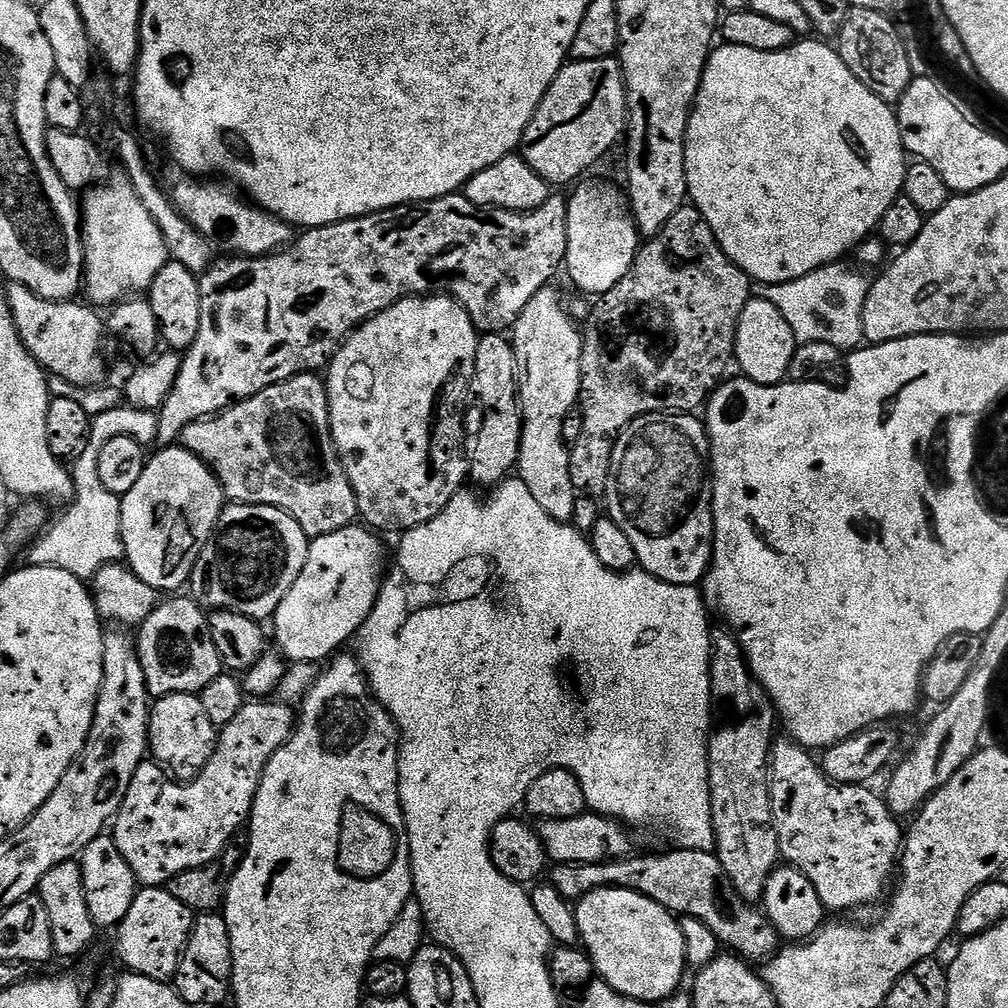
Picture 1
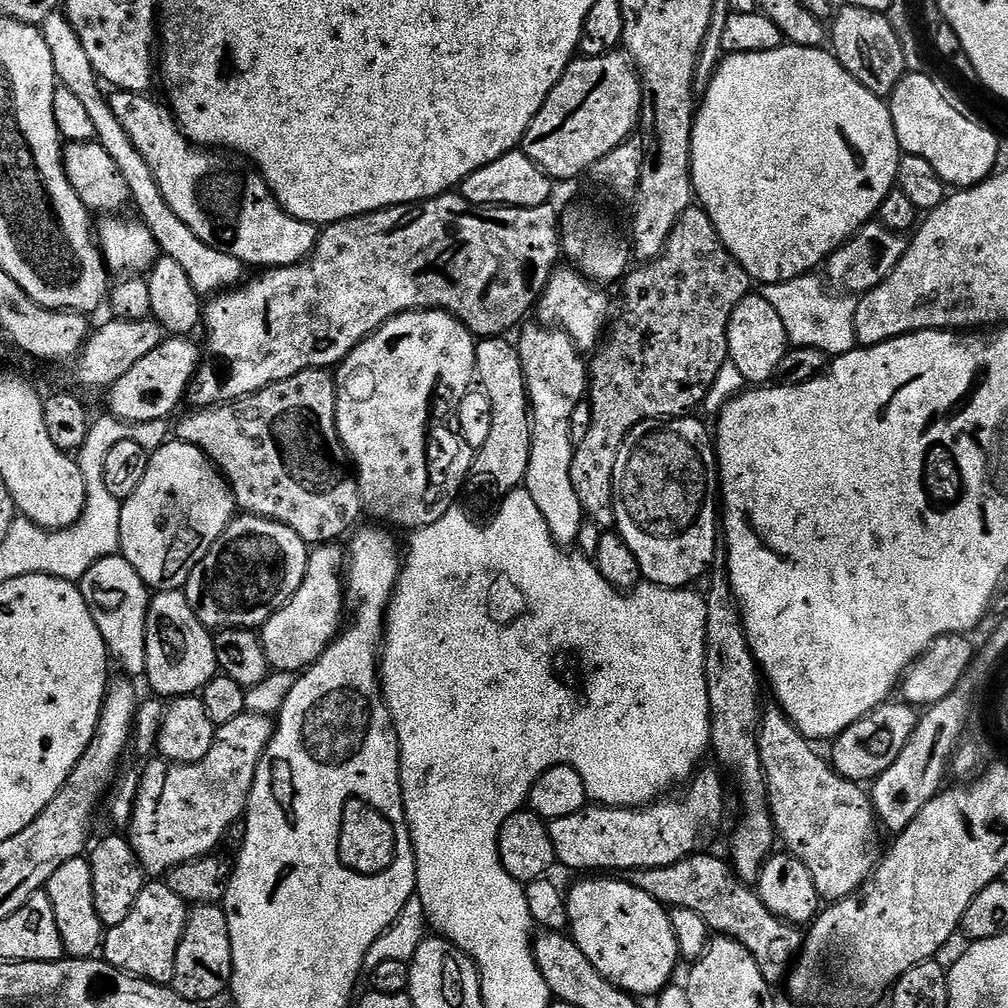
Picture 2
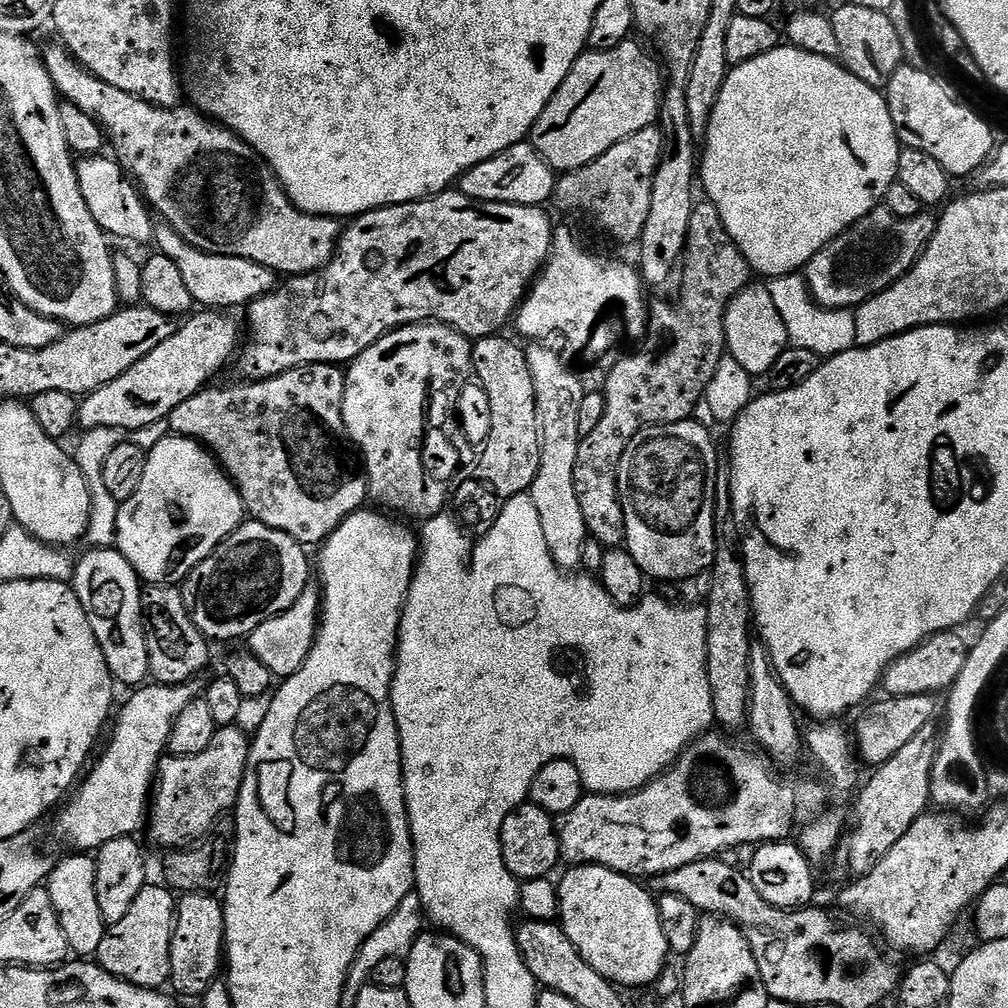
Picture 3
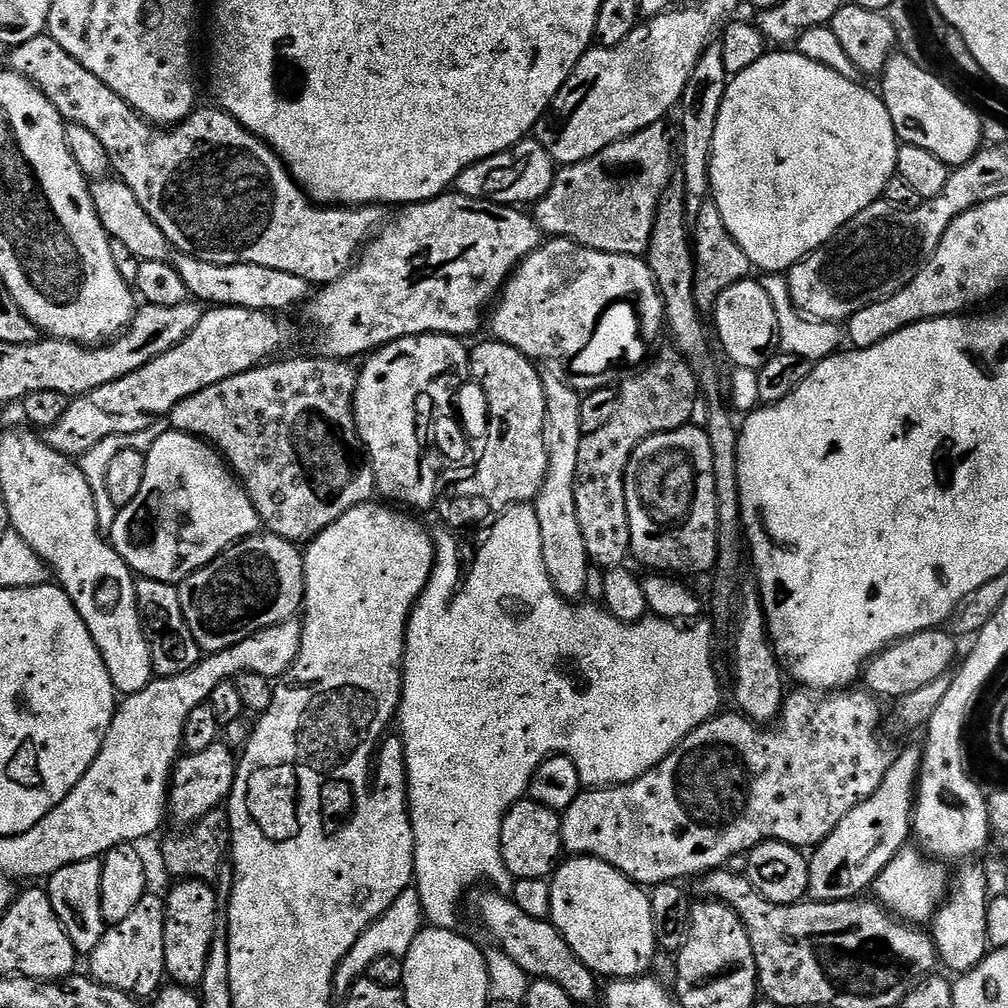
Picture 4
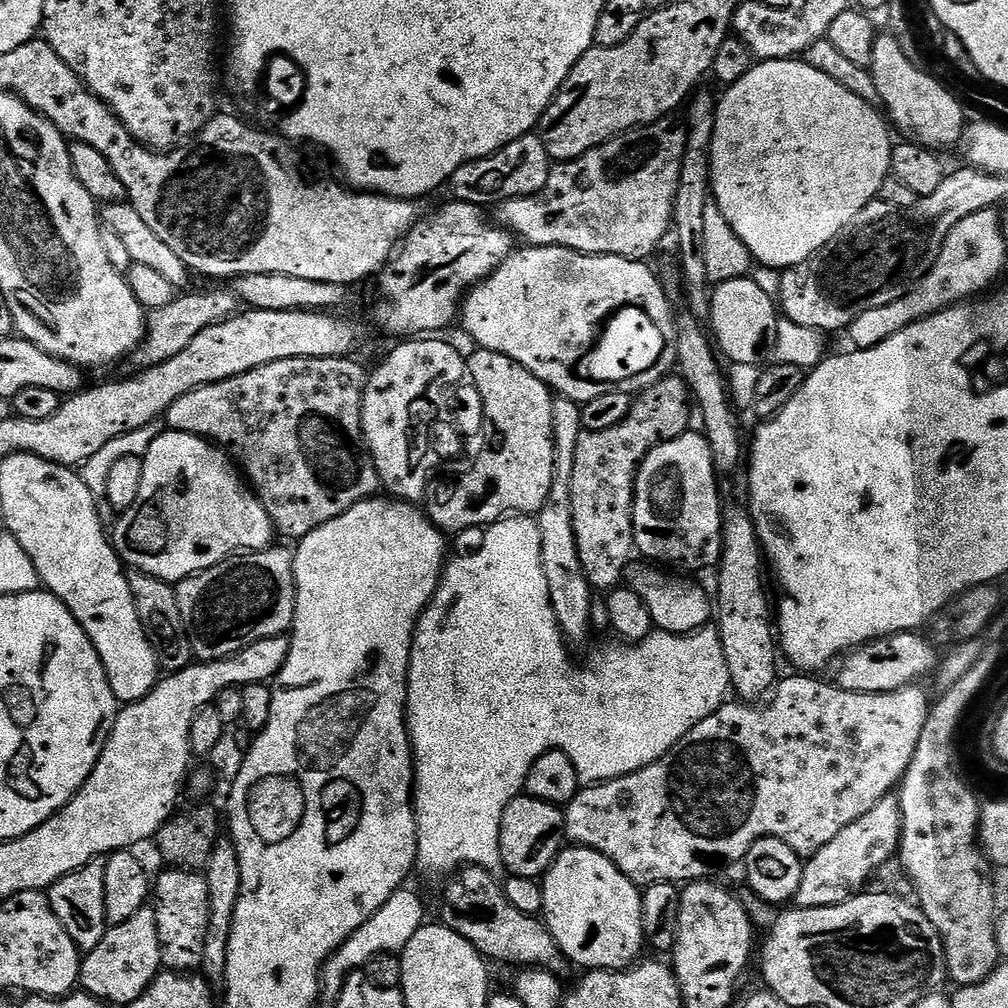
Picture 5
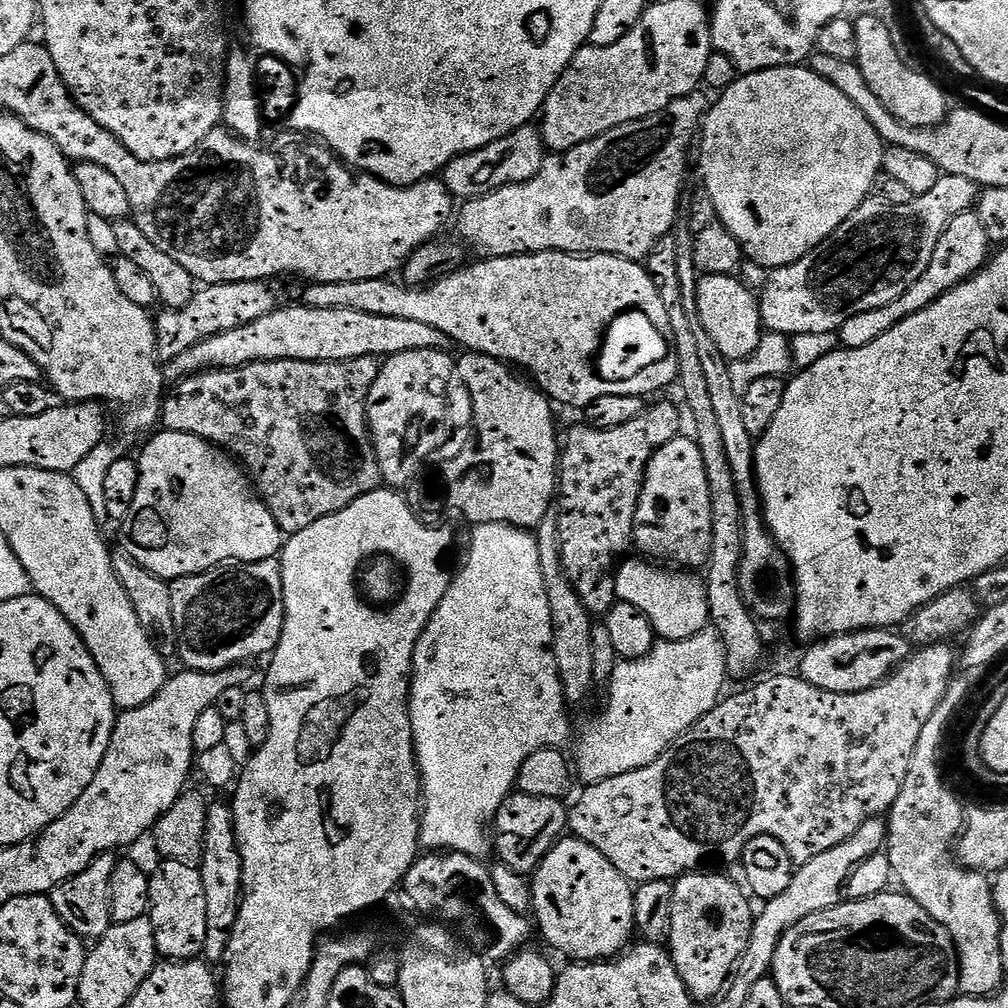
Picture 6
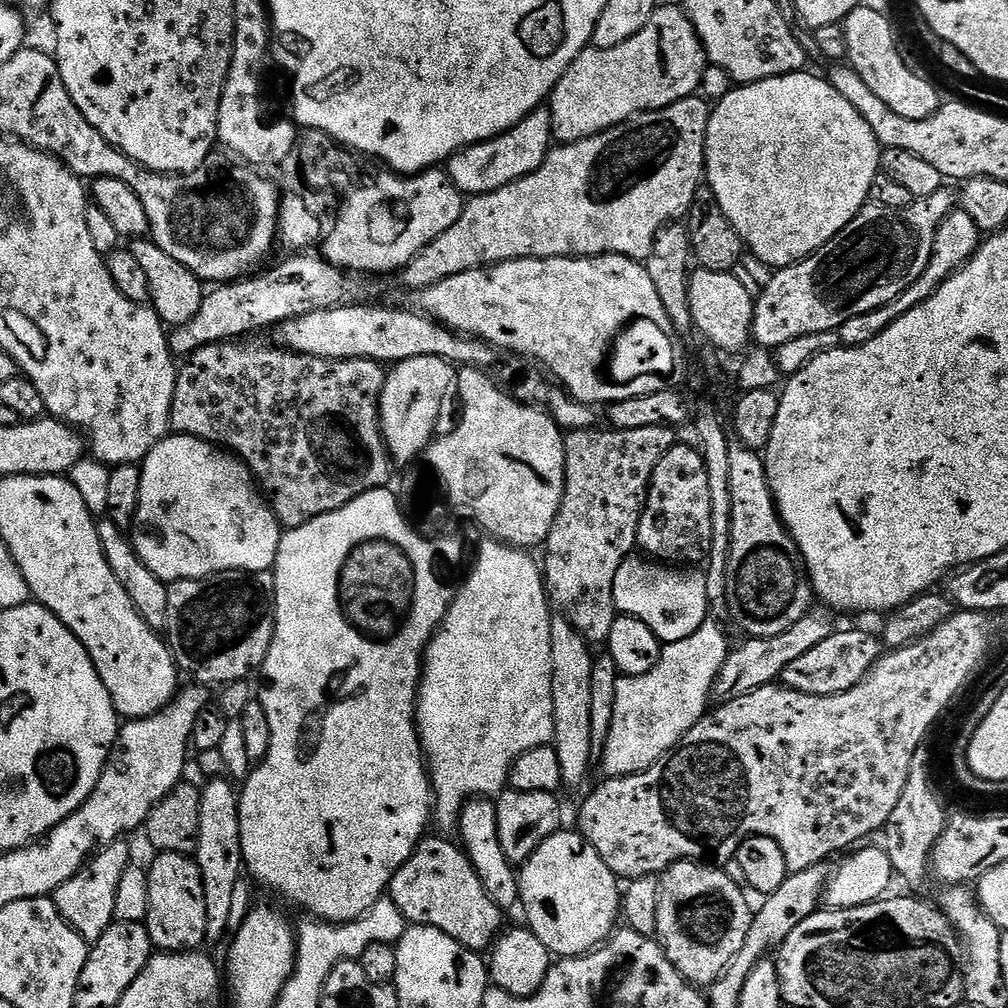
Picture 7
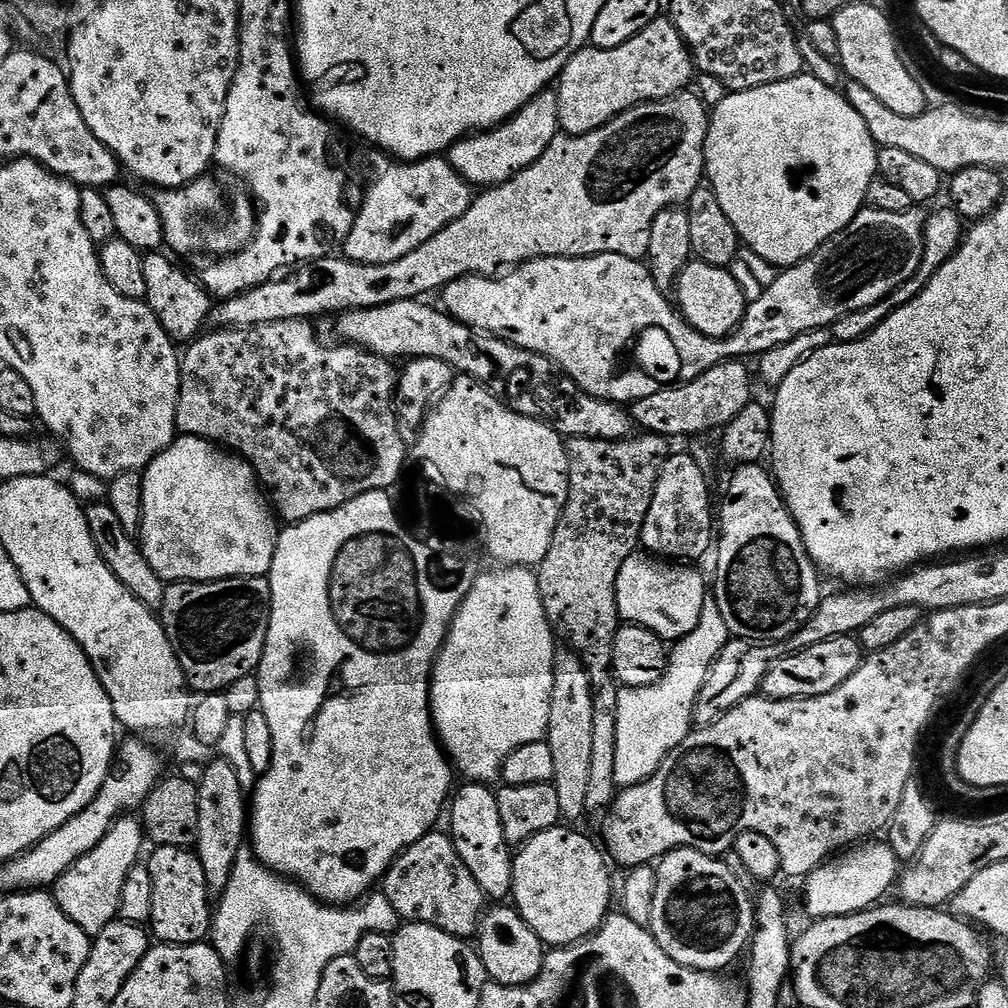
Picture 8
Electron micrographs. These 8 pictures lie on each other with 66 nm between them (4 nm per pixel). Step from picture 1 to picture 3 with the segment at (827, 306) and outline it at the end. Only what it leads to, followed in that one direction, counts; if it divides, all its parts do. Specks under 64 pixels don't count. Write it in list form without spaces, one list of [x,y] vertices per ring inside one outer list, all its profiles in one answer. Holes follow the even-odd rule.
[[[803,275],[774,276],[766,284],[770,298],[774,298],[774,306],[778,306],[778,314],[782,314],[782,322],[786,322],[786,334],[791,347],[810,350],[821,358],[837,356],[857,347],[856,342],[856,313],[847,308],[824,308],[817,304],[813,296],[808,293],[808,281]]]

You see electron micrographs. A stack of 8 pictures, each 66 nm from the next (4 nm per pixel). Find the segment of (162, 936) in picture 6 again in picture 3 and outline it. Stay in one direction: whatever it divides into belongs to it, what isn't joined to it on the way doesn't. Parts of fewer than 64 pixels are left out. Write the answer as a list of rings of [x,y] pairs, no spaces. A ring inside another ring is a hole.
[[[207,892],[181,895],[176,906],[176,925],[170,942],[171,991],[181,992],[184,996],[203,997],[204,991],[221,979],[225,960],[223,903]]]

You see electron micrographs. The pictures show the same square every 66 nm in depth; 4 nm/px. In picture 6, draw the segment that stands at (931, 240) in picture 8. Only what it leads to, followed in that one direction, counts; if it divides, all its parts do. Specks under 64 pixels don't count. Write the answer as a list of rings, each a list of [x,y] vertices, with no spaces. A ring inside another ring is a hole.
[[[975,211],[958,214],[958,218],[954,218],[954,222],[950,222],[950,226],[946,226],[946,234],[942,234],[942,238],[938,238],[938,250],[934,250],[934,258],[930,262],[926,274],[922,274],[922,278],[918,278],[918,282],[914,282],[914,286],[910,286],[910,290],[906,290],[906,294],[902,294],[902,298],[898,298],[878,310],[870,310],[866,314],[858,314],[854,318],[850,318],[850,322],[846,322],[840,327],[838,335],[841,345],[845,348],[870,346],[870,342],[874,342],[874,338],[882,338],[882,334],[886,334],[886,330],[894,330],[894,326],[898,326],[898,322],[918,314],[918,310],[926,310],[926,306],[930,306],[935,300],[942,298],[942,294],[946,294],[962,281],[976,275],[990,260],[988,248],[990,249],[988,232],[980,224]]]

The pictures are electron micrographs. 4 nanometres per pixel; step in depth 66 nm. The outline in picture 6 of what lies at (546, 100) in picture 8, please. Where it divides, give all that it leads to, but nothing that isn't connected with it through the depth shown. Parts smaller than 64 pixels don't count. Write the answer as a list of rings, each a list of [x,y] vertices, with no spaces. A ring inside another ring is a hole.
[[[536,126],[520,128],[506,138],[490,146],[467,152],[464,156],[451,161],[442,173],[444,184],[451,190],[453,197],[467,202],[477,196],[485,196],[499,188],[511,184],[522,184],[534,178],[544,169],[546,145],[541,129]]]

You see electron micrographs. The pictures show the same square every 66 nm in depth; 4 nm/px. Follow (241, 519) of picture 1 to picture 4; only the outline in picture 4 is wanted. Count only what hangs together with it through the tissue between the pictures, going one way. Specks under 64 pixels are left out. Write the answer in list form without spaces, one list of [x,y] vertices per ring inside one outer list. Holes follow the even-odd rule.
[[[271,534],[247,536],[186,577],[179,590],[186,626],[190,626],[190,634],[194,634],[194,642],[198,642],[201,653],[221,652],[230,646],[238,646],[238,642],[270,626],[293,619],[301,611],[304,602],[304,557],[301,549],[291,540]]]

